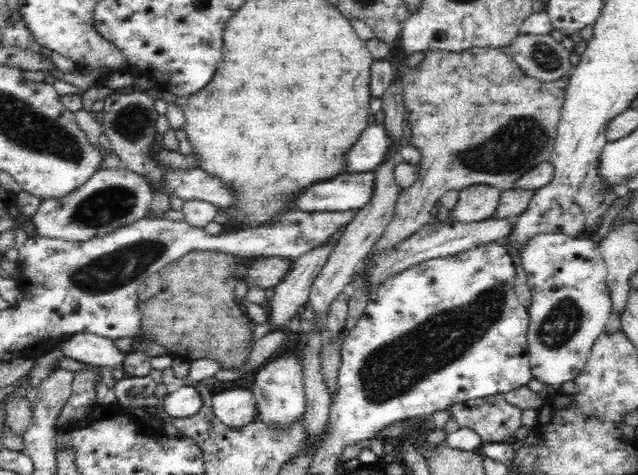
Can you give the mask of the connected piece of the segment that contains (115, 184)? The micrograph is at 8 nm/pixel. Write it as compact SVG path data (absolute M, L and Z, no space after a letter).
M126 168L99 169L66 196L42 201L36 213L30 216L33 230L28 236L68 242L88 242L107 236L147 216L152 189L153 183Z

